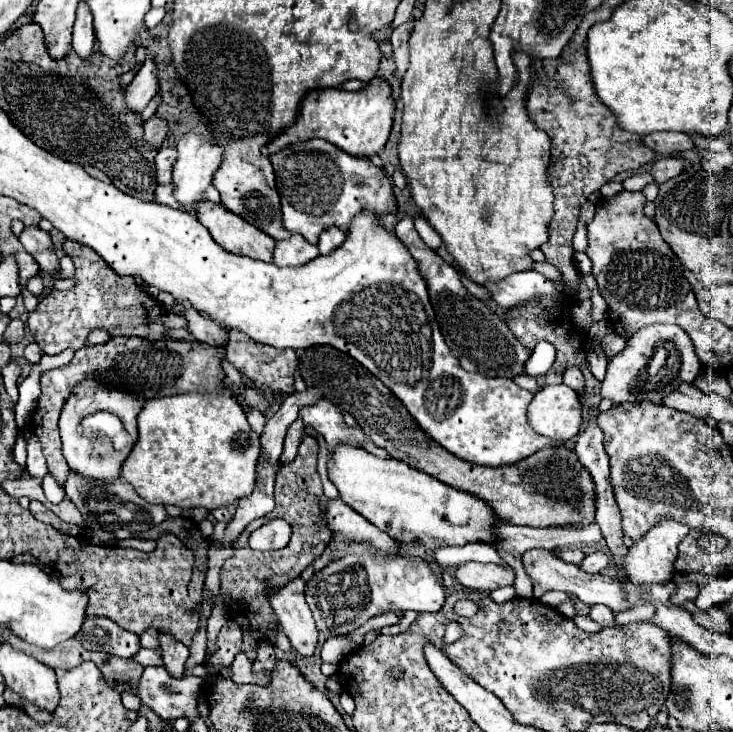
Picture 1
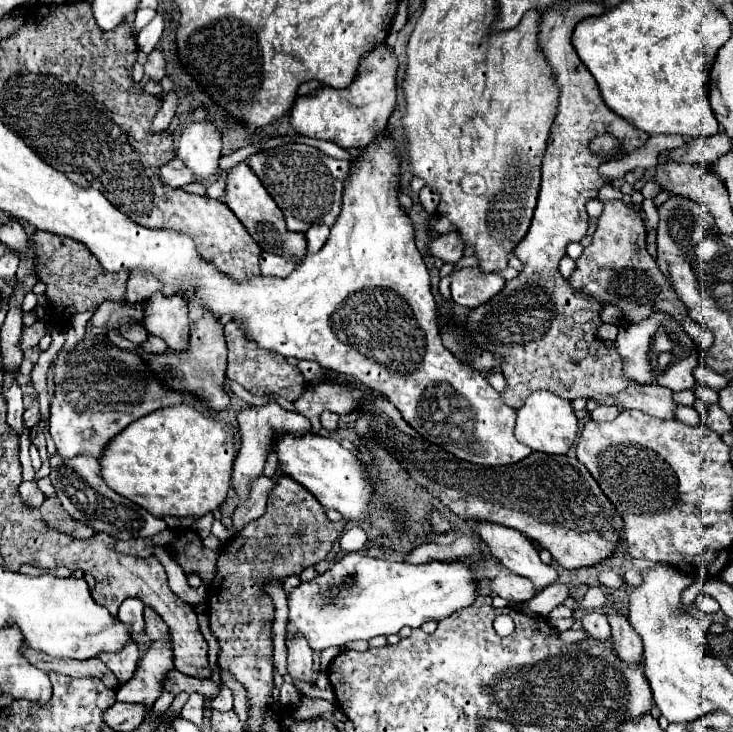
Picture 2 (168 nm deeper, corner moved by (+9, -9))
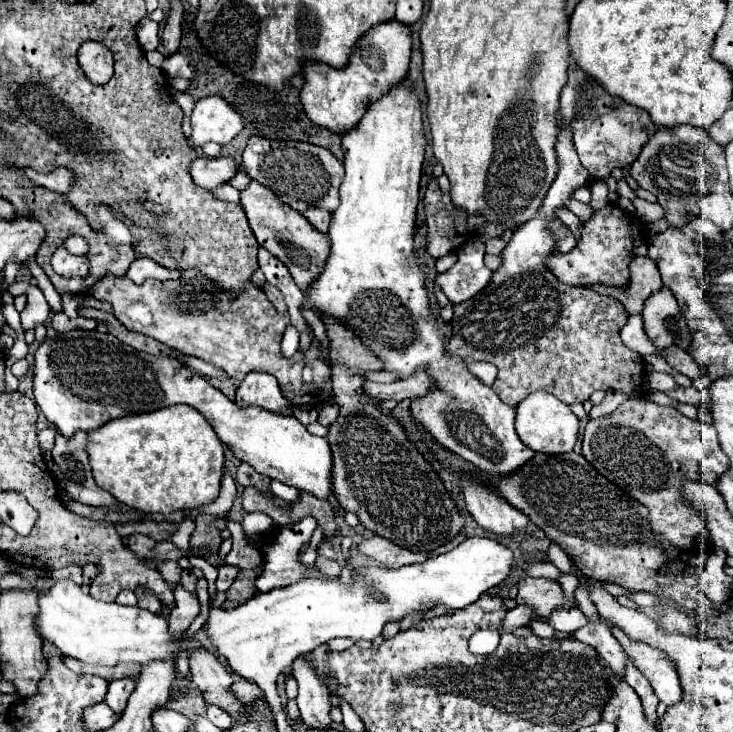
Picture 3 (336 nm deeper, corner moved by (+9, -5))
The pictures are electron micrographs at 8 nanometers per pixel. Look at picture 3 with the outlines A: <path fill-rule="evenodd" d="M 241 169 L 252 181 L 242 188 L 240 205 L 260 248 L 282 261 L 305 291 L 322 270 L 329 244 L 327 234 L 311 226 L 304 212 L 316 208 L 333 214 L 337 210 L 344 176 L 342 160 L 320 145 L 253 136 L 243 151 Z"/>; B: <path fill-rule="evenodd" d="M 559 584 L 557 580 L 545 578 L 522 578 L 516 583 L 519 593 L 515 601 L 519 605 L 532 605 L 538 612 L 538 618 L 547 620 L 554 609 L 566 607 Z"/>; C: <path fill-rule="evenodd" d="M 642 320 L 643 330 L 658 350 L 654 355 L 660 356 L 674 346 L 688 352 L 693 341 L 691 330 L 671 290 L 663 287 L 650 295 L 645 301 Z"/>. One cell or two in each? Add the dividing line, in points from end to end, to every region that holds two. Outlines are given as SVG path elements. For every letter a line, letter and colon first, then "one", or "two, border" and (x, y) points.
A: two, border (252, 180), (257, 180), (272, 190), (290, 208), (303, 214)
B: one
C: one

